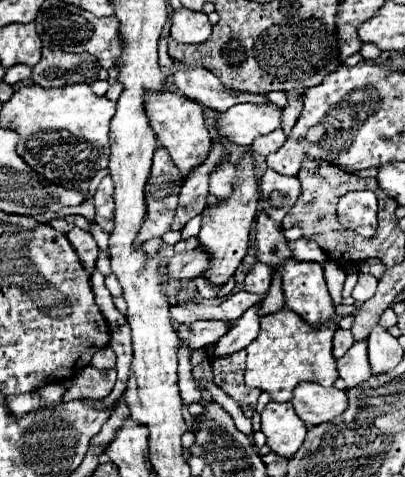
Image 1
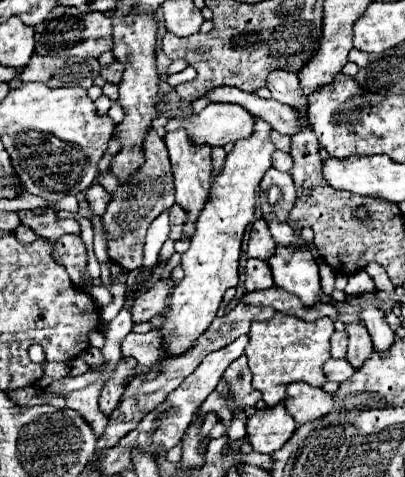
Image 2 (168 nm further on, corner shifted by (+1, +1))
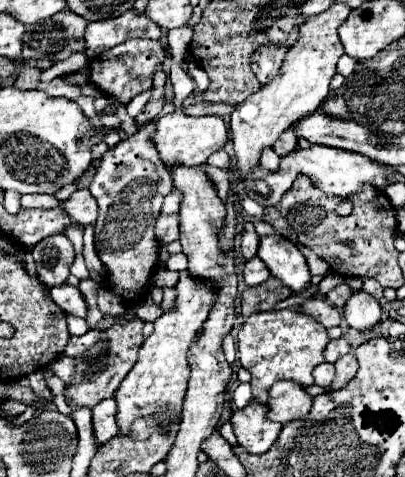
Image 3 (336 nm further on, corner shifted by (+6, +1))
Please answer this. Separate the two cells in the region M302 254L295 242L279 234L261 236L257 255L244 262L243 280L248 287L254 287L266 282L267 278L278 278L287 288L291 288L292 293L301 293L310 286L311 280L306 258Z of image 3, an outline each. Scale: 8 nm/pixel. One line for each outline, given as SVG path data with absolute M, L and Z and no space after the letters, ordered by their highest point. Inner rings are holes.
M279 234L261 236L257 251L271 277L282 281L292 293L301 293L310 286L311 273L302 254L295 242Z
M256 255L251 260L244 262L243 280L245 280L245 284L248 287L259 286L259 284L263 284L270 277L270 270L268 270L268 267L259 256Z

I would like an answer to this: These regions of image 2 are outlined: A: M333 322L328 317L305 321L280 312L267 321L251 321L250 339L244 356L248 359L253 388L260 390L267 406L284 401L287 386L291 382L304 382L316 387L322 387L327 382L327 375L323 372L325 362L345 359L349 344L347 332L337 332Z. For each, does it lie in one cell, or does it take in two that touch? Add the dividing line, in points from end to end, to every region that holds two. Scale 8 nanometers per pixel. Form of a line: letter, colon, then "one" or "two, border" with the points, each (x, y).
A: two, border (336, 331), (329, 338), (329, 357), (331, 359)

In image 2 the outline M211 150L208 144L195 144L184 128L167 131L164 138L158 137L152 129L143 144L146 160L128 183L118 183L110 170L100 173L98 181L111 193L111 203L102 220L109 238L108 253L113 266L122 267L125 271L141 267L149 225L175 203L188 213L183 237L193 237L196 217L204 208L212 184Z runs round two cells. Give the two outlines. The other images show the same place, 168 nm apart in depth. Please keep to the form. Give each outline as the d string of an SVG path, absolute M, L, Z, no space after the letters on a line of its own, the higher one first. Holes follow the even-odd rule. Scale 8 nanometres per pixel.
M184 128L167 131L162 140L167 145L170 156L175 187L175 203L185 208L188 213L183 237L193 237L196 217L199 216L201 210L204 208L204 201L208 199L208 191L210 191L212 184L213 168L210 154L212 147L208 144L195 144Z
M154 129L149 130L143 144L143 151L146 160L128 183L118 183L110 170L98 176L100 184L111 193L111 203L102 216L109 238L109 258L113 266L122 267L125 271L133 271L141 267L143 246L149 225L161 212L170 210L175 204L175 187L168 148Z

